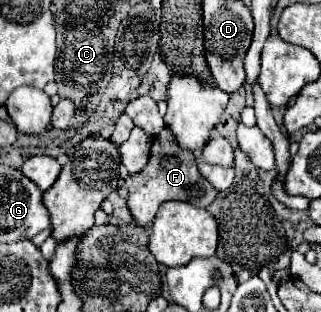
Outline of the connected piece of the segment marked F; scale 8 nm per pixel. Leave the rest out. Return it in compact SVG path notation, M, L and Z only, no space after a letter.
M163 128L153 138L149 164L145 166L143 174L125 178L125 186L129 190L129 198L127 198L129 210L131 210L135 222L141 228L147 228L153 222L153 218L157 214L157 208L163 202L167 202L167 200L181 200L181 202L195 204L199 208L207 208L217 196L217 190L213 190L213 186L205 178L201 178L201 174L197 170L195 156L193 154L185 154L185 150L181 150L177 146L173 134L167 128Z

